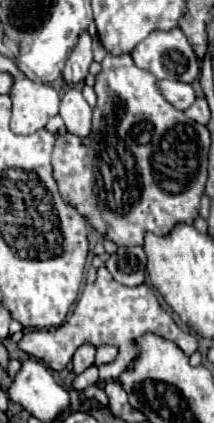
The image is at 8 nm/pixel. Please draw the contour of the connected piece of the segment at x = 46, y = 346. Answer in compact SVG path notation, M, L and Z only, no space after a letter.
M100 268L96 282L84 286L84 292L78 300L72 316L62 326L58 326L54 330L26 332L24 338L20 340L20 348L24 352L28 352L30 356L46 362L52 370L62 370L62 368L66 368L66 364L74 356L76 348L80 348L82 344L92 344L94 348L104 346L104 344L116 346L118 358L112 364L100 366L98 381L82 392L82 398L85 401L97 401L101 406L106 407L108 397L99 387L100 382L116 379L124 370L128 370L128 364L140 354L140 350L136 348L136 340L144 334L156 334L164 340L172 340L186 356L194 354L198 348L196 338L176 326L172 316L160 308L154 292L146 284L124 286L124 284L116 282L106 268Z

